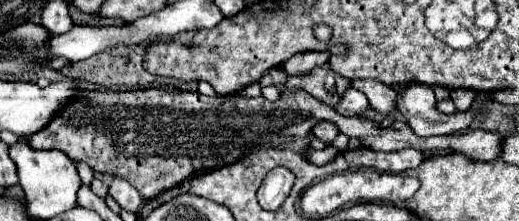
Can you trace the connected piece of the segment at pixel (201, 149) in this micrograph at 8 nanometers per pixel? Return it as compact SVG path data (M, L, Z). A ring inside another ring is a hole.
M283 68L273 70L273 86L281 90L281 98L277 102L269 102L267 98L247 98L247 96L203 96L199 92L167 92L163 88L147 88L147 90L125 90L125 92L113 92L113 90L81 90L73 100L69 100L53 118L51 122L41 128L39 132L27 136L27 144L33 150L61 150L65 152L73 162L85 162L89 164L95 172L101 174L111 174L111 176L121 176L125 178L131 186L135 186L145 200L153 200L157 194L179 186L187 178L191 178L197 172L203 170L213 170L221 166L229 166L237 160L241 160L249 152L271 142L275 136L297 136L297 138L307 138L315 122L319 120L331 120L333 124L339 126L339 132L347 134L349 138L357 136L363 140L363 146L369 146L373 150L381 152L393 152L393 150L405 150L405 148L415 148L421 152L431 152L431 150L447 150L447 152L459 152L471 160L479 162L493 162L501 156L503 150L503 140L499 132L491 130L475 130L475 132L465 132L459 136L429 136L421 138L417 136L407 122L395 120L389 128L381 130L379 126L371 124L367 118L359 116L341 116L333 108L321 104L315 100L309 92L289 88L287 86L287 72Z

